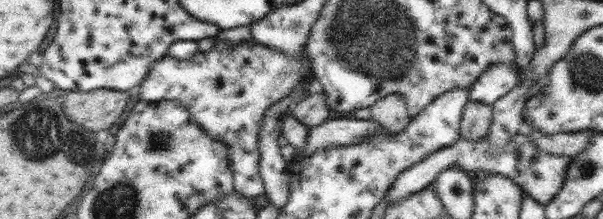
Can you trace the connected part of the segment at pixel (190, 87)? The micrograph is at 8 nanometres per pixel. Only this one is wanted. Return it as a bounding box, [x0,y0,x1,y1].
[140,40,311,198]

